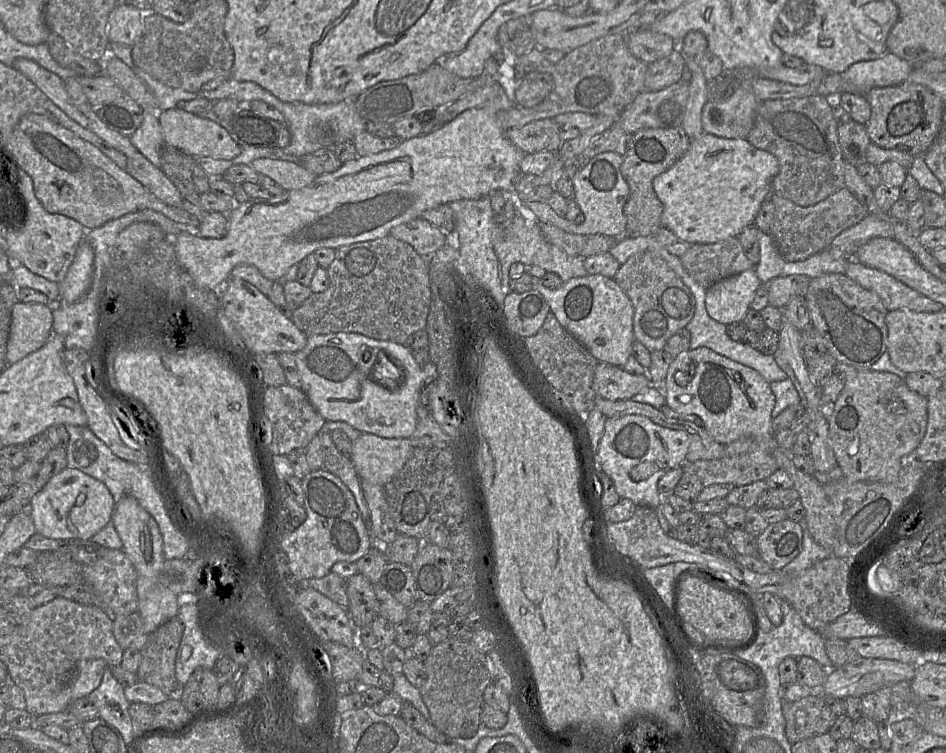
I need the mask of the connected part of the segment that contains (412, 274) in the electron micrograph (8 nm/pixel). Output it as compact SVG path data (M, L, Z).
M388 234L383 238L339 247L335 249L334 260L327 272L329 287L323 292L312 293L292 312L291 320L306 336L359 333L376 340L405 345L411 334L426 328L431 301L428 260L408 243Z

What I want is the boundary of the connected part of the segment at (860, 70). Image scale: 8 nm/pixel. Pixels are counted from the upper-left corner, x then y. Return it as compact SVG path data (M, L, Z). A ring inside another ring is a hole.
M888 52L875 60L856 62L840 75L857 85L866 96L872 88L893 86L906 81L913 68L906 60Z

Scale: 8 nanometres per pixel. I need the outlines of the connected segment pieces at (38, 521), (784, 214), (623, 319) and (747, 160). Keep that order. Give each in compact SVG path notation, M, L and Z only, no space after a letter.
M66 467L56 474L31 499L29 513L36 533L51 539L91 540L111 520L115 500L107 486L85 474Z
M846 187L808 207L799 206L775 192L772 194L775 217L768 233L785 262L801 262L827 250L836 236L859 223L868 214L866 208Z
M588 274L585 277L573 277L570 280L568 280L566 283L563 283L557 289L549 289L542 284L539 278L533 277L533 289L537 290L542 294L542 296L545 298L545 300L547 301L550 307L550 311L553 312L553 314L556 316L561 326L573 337L575 337L589 351L589 353L594 358L597 359L598 362L607 363L617 367L623 367L626 364L628 358L632 355L632 346L635 341L635 336L633 332L634 307L629 297L624 293L621 287L616 283L614 278L609 278L601 274Z
M704 132L692 139L690 148L681 159L653 180L654 191L664 207L662 227L690 244L713 244L738 237L746 227L753 225L762 202L772 191L771 181L778 172L777 158L755 148L747 139L729 139Z

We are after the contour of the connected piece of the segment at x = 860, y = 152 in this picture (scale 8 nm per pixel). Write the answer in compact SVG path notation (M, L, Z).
M854 120L839 124L838 138L845 162L857 168L867 162L866 152L871 140L863 124Z

